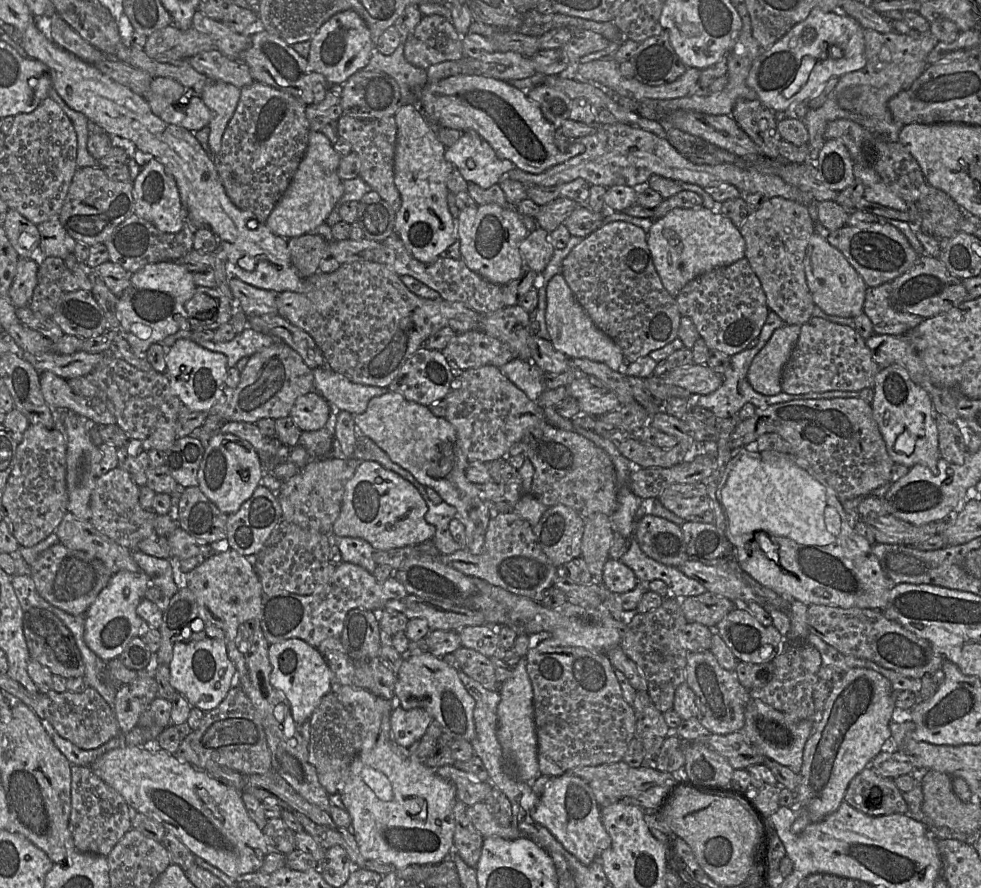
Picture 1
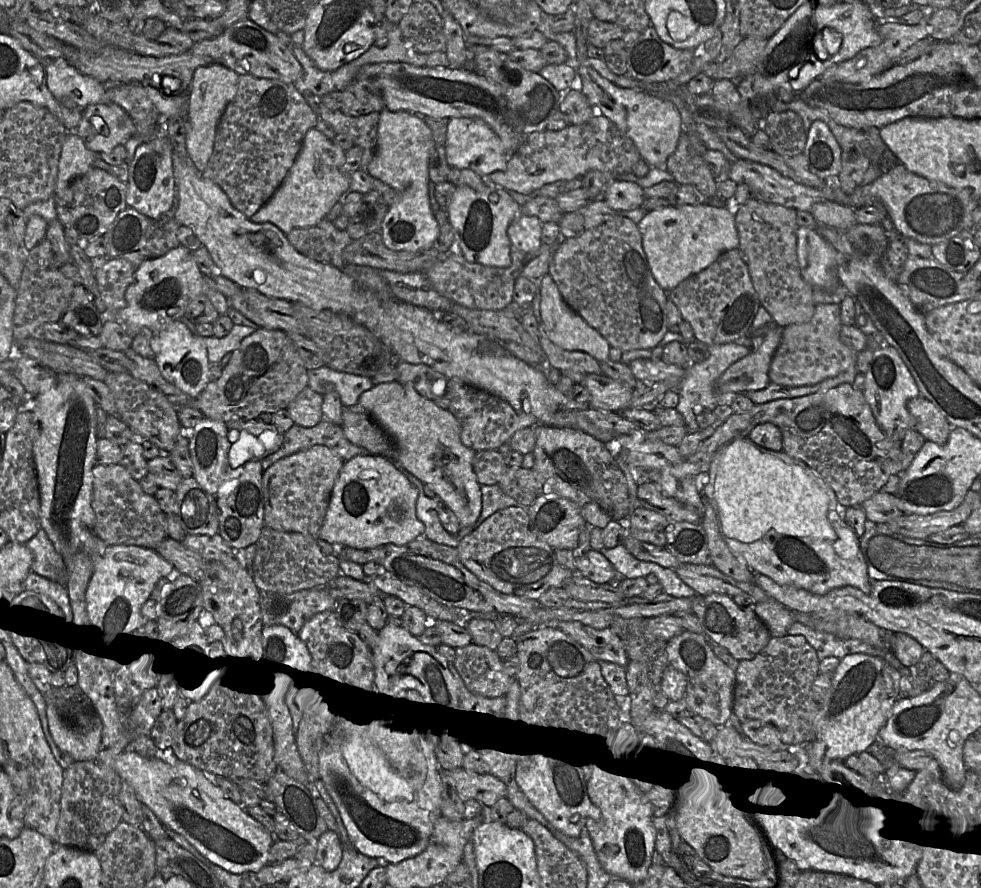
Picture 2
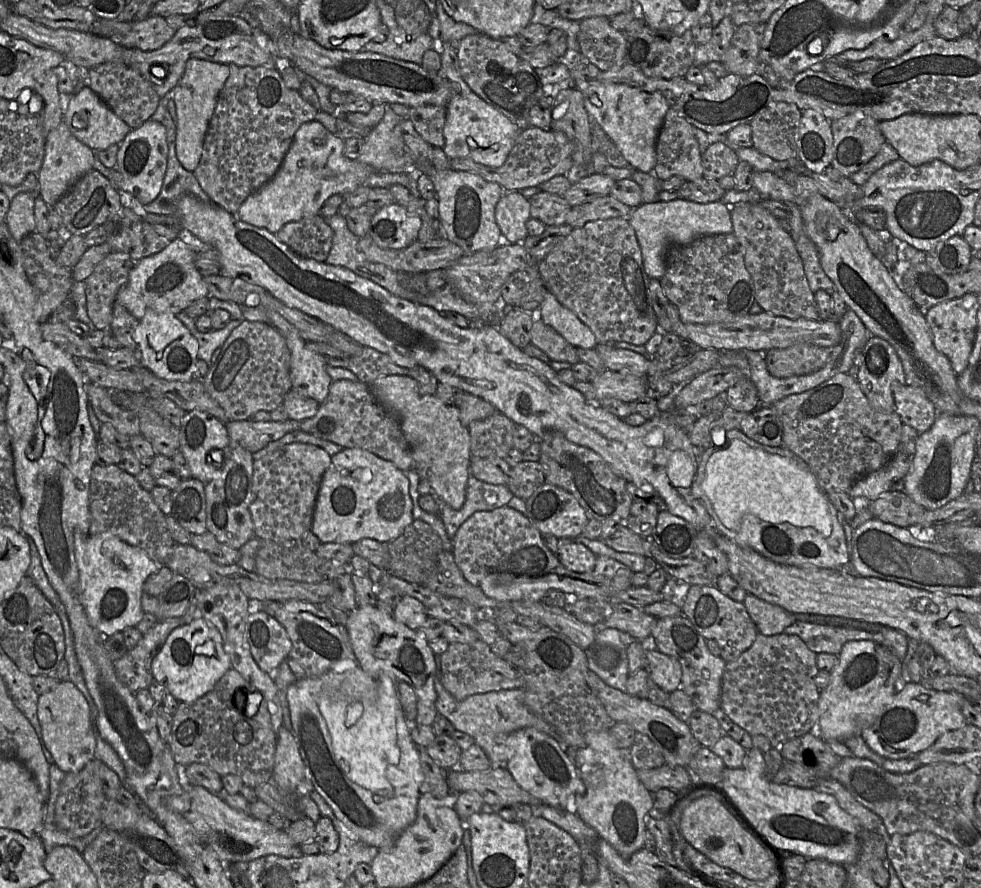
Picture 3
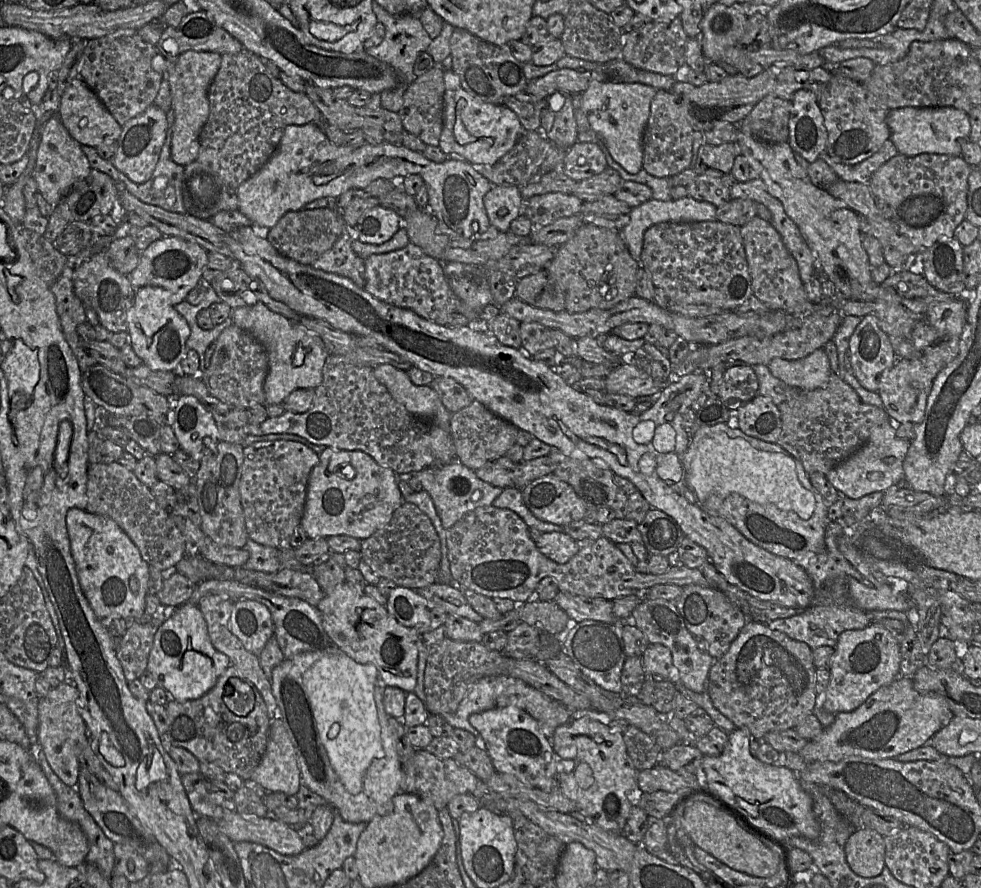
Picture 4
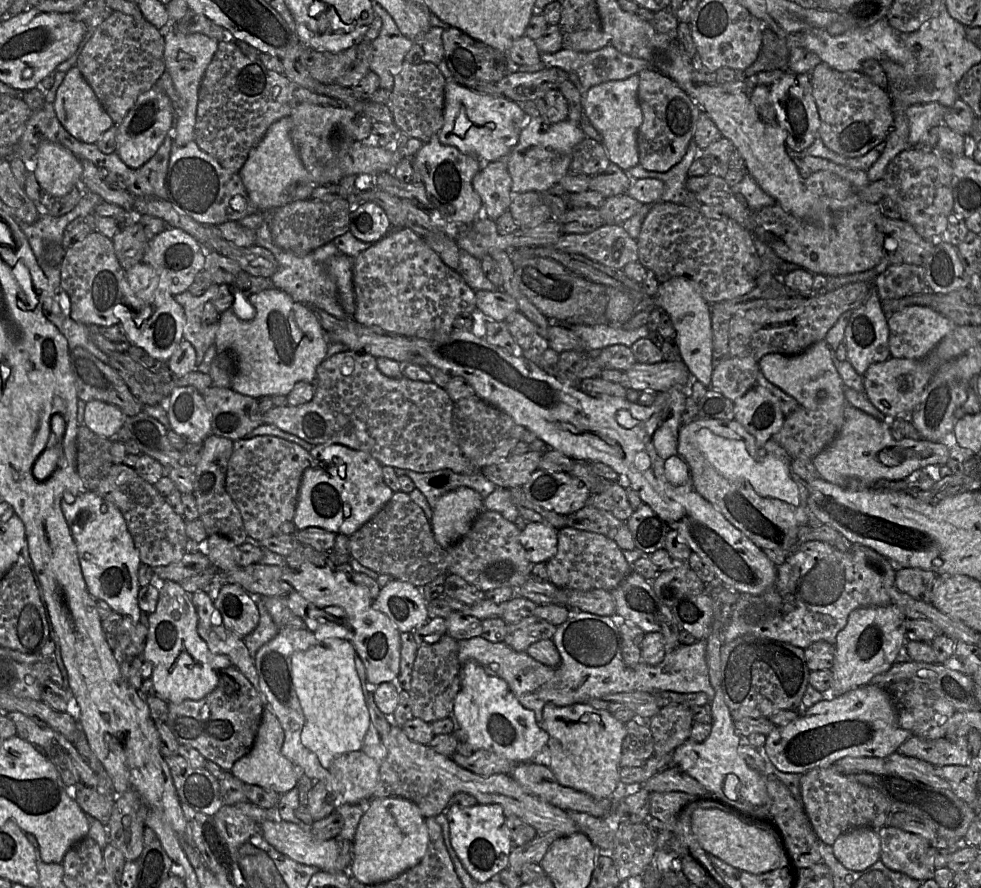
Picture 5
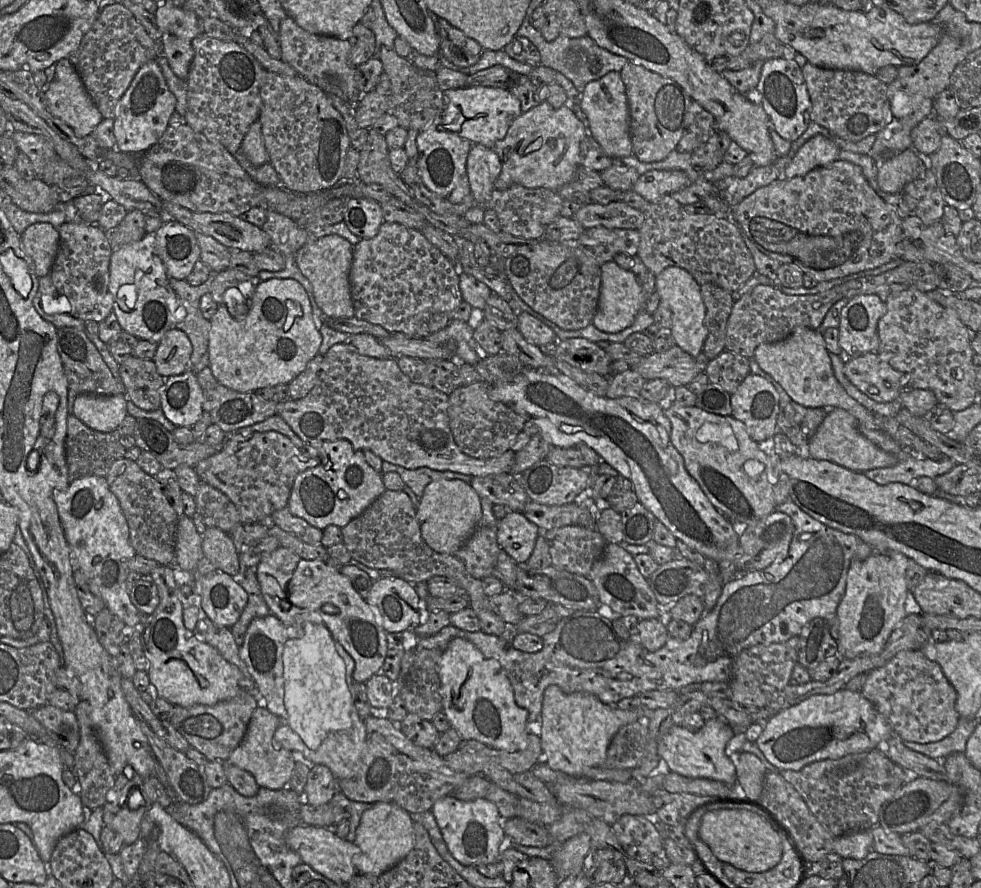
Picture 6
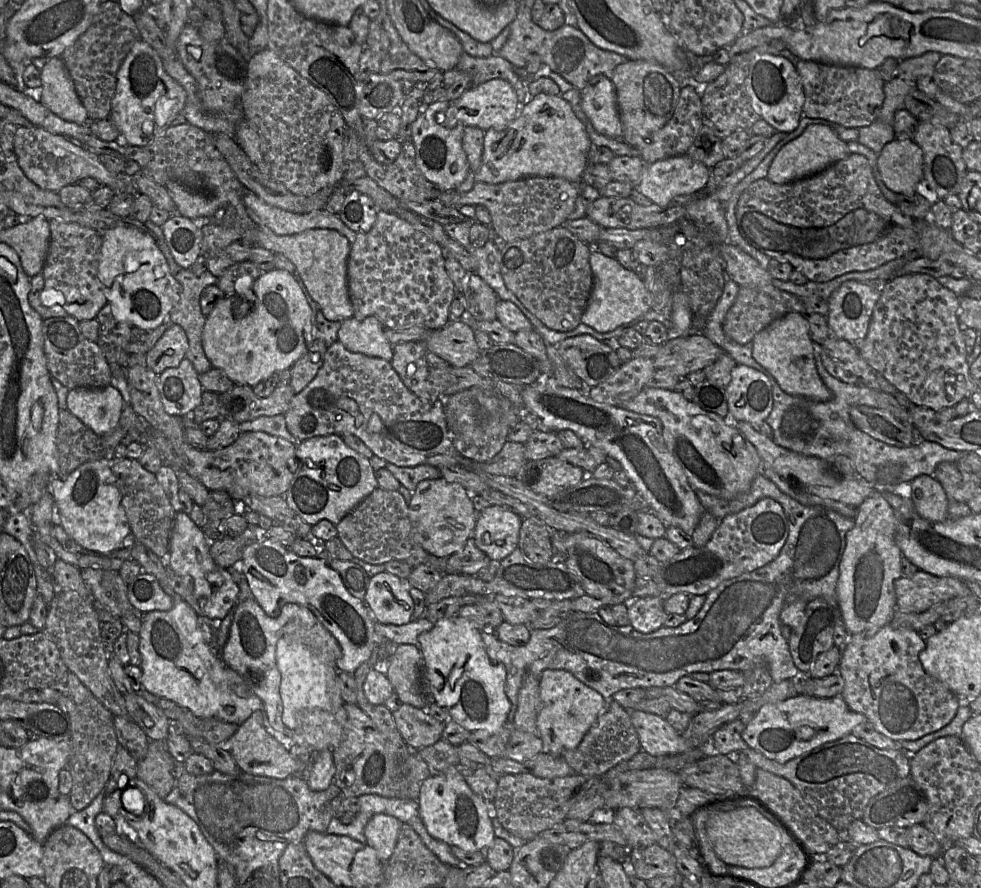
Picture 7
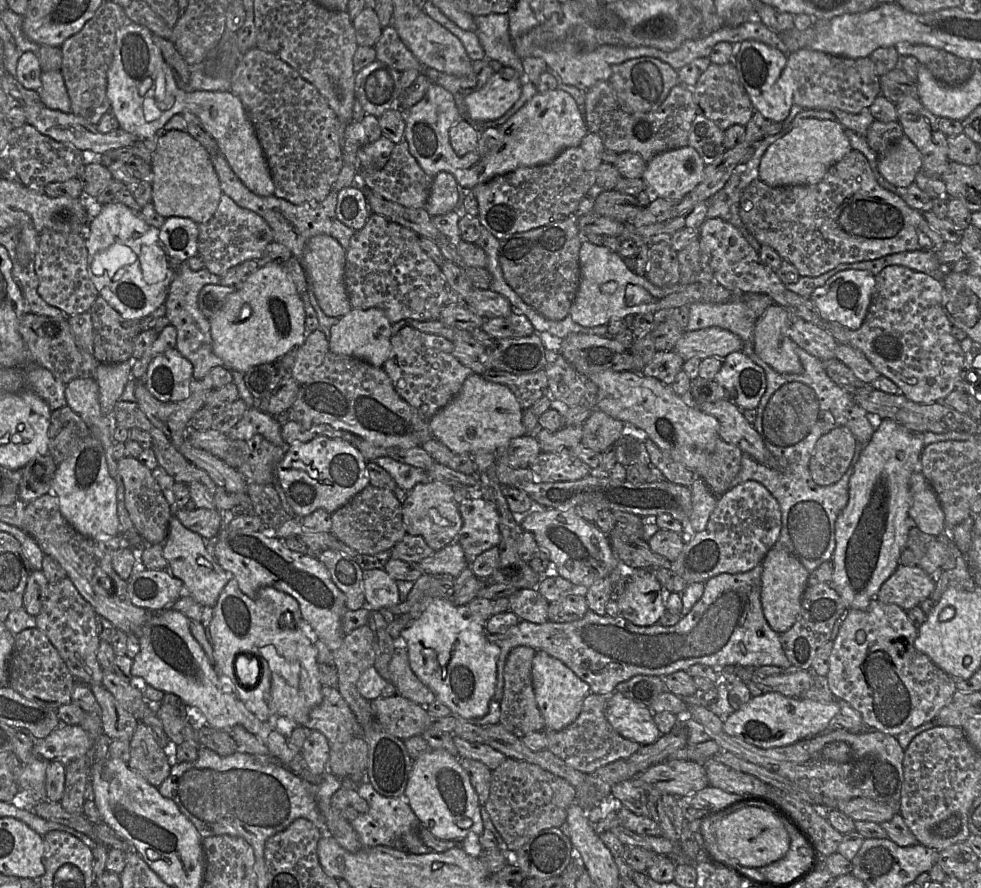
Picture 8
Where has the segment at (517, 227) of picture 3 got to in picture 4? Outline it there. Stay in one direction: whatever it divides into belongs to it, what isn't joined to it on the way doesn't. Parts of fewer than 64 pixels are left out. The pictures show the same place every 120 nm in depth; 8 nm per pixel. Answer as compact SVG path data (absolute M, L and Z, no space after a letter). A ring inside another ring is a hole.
M493 185L483 201L491 225L501 232L510 232L511 222L523 213L525 205L520 188L511 185Z

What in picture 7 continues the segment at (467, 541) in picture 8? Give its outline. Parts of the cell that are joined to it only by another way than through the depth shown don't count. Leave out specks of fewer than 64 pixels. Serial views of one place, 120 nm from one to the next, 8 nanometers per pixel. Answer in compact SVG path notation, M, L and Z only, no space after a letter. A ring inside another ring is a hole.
M489 506L478 512L472 539L491 560L500 563L518 547L521 523L522 518L514 512L501 506Z

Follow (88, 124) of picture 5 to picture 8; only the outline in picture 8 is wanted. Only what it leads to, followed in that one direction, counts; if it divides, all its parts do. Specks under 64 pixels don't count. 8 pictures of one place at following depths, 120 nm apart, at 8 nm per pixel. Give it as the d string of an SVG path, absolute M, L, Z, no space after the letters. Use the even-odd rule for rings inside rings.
M61 70L42 71L41 86L37 91L40 101L48 108L71 112L71 101Z

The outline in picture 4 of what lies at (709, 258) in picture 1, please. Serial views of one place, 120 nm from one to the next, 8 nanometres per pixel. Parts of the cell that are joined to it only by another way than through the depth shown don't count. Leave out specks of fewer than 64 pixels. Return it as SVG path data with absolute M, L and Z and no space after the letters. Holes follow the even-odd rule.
M690 196L678 200L651 199L632 209L629 223L621 231L635 261L641 261L645 232L663 222L703 222L717 220L717 206Z

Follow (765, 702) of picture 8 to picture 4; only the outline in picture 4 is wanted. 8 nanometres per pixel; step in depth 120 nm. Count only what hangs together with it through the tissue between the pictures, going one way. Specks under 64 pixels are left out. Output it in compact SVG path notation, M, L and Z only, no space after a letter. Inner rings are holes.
M899 677L873 693L857 709L836 714L833 723L824 728L820 735L808 740L799 753L780 752L773 765L786 767L793 772L801 772L807 767L808 763L836 762L847 756L860 756L877 760L893 759L898 755L929 744L932 737L953 717L954 715L942 697L933 694L921 694L914 689L911 678Z

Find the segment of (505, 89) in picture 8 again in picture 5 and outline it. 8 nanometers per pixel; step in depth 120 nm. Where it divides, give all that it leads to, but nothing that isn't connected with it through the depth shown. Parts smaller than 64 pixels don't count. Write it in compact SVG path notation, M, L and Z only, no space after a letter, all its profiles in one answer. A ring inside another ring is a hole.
M453 77L446 79L444 100L444 124L438 133L443 145L456 147L464 154L473 155L482 163L506 158L519 141L519 133L527 120L522 106L504 96L484 94L458 83Z

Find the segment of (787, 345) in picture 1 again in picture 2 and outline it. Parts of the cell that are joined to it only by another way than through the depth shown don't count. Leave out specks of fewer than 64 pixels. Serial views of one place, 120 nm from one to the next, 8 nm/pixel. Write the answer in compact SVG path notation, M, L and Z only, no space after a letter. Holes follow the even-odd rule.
M777 325L765 328L761 346L722 374L716 385L717 392L746 393L765 389L771 382L769 369L782 340L783 330Z

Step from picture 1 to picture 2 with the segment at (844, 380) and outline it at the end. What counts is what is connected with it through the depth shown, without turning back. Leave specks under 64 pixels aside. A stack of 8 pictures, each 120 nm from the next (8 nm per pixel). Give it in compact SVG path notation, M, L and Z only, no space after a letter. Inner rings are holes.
M824 303L815 306L809 322L784 328L782 340L771 361L770 381L785 387L810 386L855 367L857 352L841 341L842 326L839 305Z

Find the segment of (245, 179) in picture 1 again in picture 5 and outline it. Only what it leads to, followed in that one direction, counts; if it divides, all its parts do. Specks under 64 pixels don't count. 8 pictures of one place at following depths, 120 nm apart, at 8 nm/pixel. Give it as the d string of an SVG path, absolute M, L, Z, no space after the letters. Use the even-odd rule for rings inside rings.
M234 40L219 41L199 87L194 141L201 150L216 158L223 168L239 173L251 150L260 143L268 128L276 121L290 117L293 109L301 103L329 106L340 104L332 97L295 84L285 74L268 69L258 59L249 58Z

